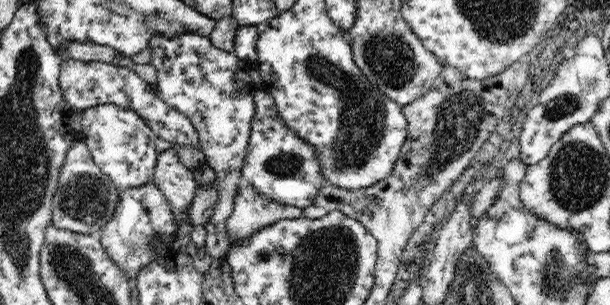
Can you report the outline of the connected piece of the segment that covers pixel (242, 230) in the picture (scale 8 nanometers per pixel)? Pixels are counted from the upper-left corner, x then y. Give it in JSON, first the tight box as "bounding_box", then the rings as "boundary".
{"bounding_box":[226,182,304,245],"boundary":[[[240,182],[234,195],[232,216],[226,220],[226,235],[230,245],[240,245],[261,228],[273,226],[280,220],[298,219],[304,216],[302,208],[266,202],[252,185]]]}

